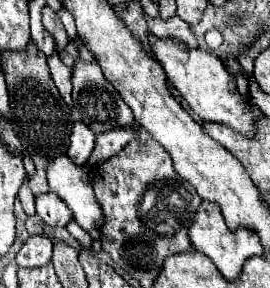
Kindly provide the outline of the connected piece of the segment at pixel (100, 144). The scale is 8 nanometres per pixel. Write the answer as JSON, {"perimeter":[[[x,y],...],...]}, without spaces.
{"perimeter":[[[117,129],[117,131],[97,135],[95,149],[93,149],[93,153],[88,160],[89,166],[92,169],[99,167],[103,161],[117,155],[117,151],[121,151],[121,147],[125,147],[125,143],[129,143],[129,141],[133,141],[133,131]]]}

